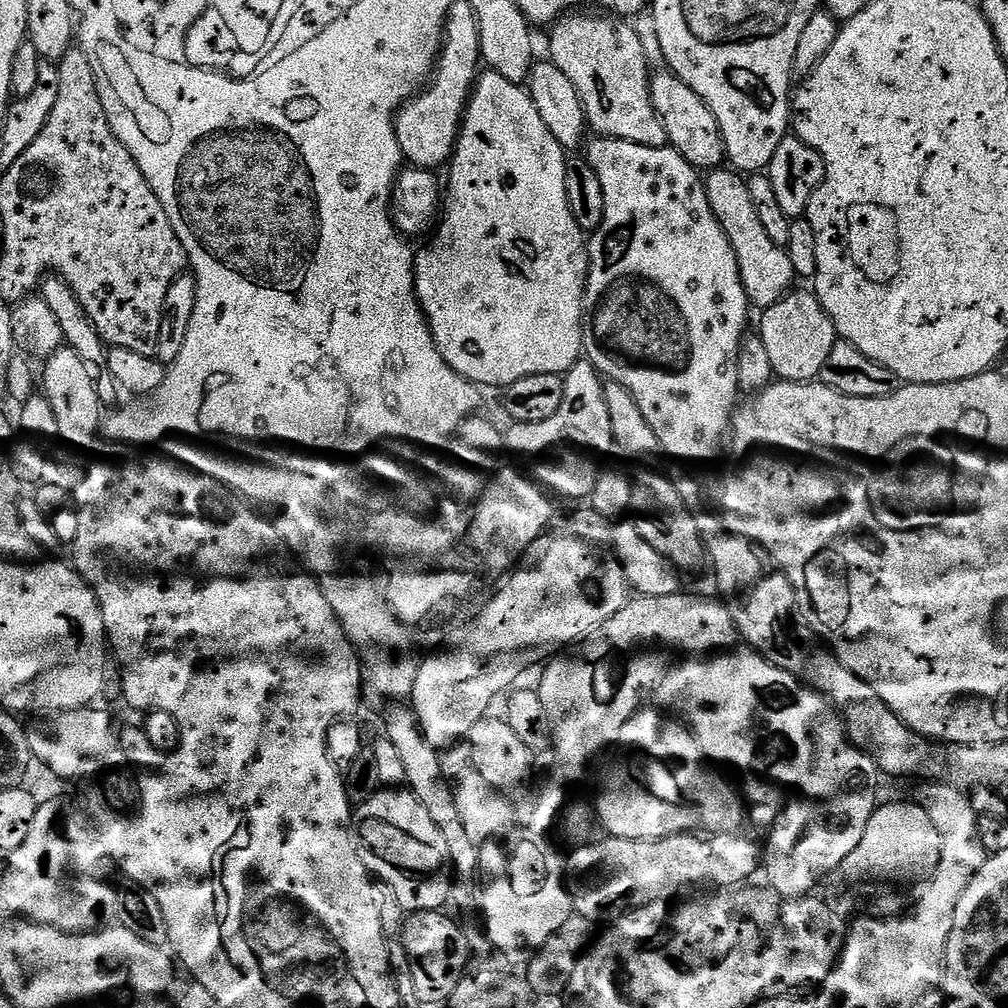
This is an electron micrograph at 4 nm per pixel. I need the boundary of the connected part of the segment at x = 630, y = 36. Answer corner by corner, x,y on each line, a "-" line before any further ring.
568,14
563,17
551,29
552,32
552,56
550,56
550,63
555,66
563,76
568,79
568,83
572,85
572,89
576,92
576,96
580,99
580,104
584,108
584,119
592,128
604,138
611,138
613,140
625,140
631,144
641,144
647,148
662,148
668,144
668,135
662,126
662,122
654,114
654,106
650,98
650,65
643,56
642,42
640,41
639,31
635,27
631,28
631,23
621,22
616,18
608,18
612,20
603,20
600,16
580,16
584,14

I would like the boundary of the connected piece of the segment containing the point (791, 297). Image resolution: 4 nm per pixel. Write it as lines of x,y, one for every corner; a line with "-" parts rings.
789,291
777,304
763,309
758,334
770,357
773,377
784,382
812,382
826,366
826,358
830,358
838,337
836,327
815,295
811,291
796,291

